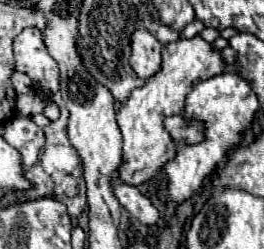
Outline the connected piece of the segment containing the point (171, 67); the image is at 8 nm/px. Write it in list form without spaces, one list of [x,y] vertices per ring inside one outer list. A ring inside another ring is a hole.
[[[199,36],[191,40],[177,40],[165,46],[163,50],[163,64],[161,70],[147,78],[145,86],[135,88],[131,96],[119,106],[115,120],[123,134],[123,162],[119,166],[119,174],[123,182],[137,186],[159,172],[159,168],[173,158],[177,144],[163,128],[163,118],[181,114],[183,100],[193,90],[195,84],[221,74],[225,68],[219,52],[211,48],[209,42],[201,40]]]

